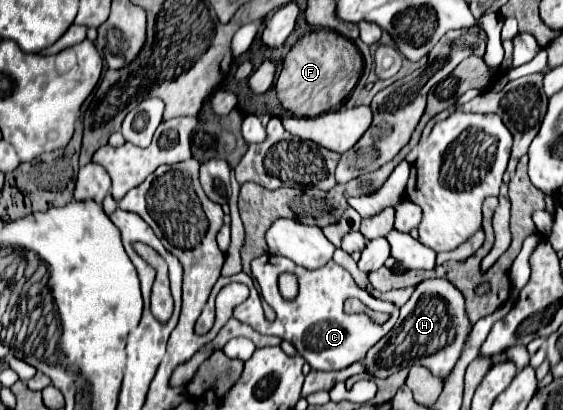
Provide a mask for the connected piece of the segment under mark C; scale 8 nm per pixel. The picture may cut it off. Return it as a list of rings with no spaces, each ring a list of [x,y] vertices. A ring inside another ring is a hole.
[[[264,253],[264,255],[260,255],[258,259],[252,261],[252,275],[238,273],[238,275],[232,275],[232,277],[220,277],[218,279],[216,287],[212,289],[212,295],[210,295],[208,303],[204,305],[204,309],[202,309],[202,313],[196,321],[198,335],[206,333],[212,327],[212,323],[214,323],[214,297],[224,285],[228,285],[232,281],[244,283],[250,289],[250,297],[234,309],[234,317],[242,323],[248,323],[250,327],[254,327],[262,335],[276,335],[280,339],[290,341],[296,347],[298,355],[302,355],[310,363],[310,367],[318,369],[318,371],[336,371],[336,369],[344,369],[344,367],[360,361],[360,357],[364,357],[366,351],[374,343],[378,343],[386,333],[392,331],[392,327],[398,319],[396,315],[392,315],[384,325],[376,325],[366,315],[346,315],[342,311],[342,303],[348,297],[356,297],[364,303],[364,291],[360,287],[356,287],[350,273],[346,269],[342,269],[340,265],[336,265],[334,261],[326,263],[320,269],[308,271],[304,267],[294,265],[290,259]],[[280,273],[294,273],[296,279],[298,279],[298,295],[292,301],[284,299],[278,291]],[[254,281],[258,281],[258,285],[260,285],[262,299],[276,311],[276,321],[272,321],[272,323],[266,321],[266,317],[264,317],[264,311],[262,311],[262,305],[260,305],[260,295],[254,287]]]

